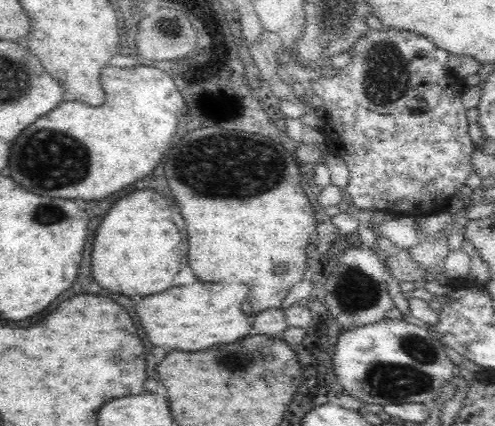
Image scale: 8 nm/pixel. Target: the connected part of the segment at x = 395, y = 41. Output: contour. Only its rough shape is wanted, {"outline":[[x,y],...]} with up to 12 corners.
{"outline":[[367,32],[312,80],[359,211],[428,216],[478,150],[425,36]]}

